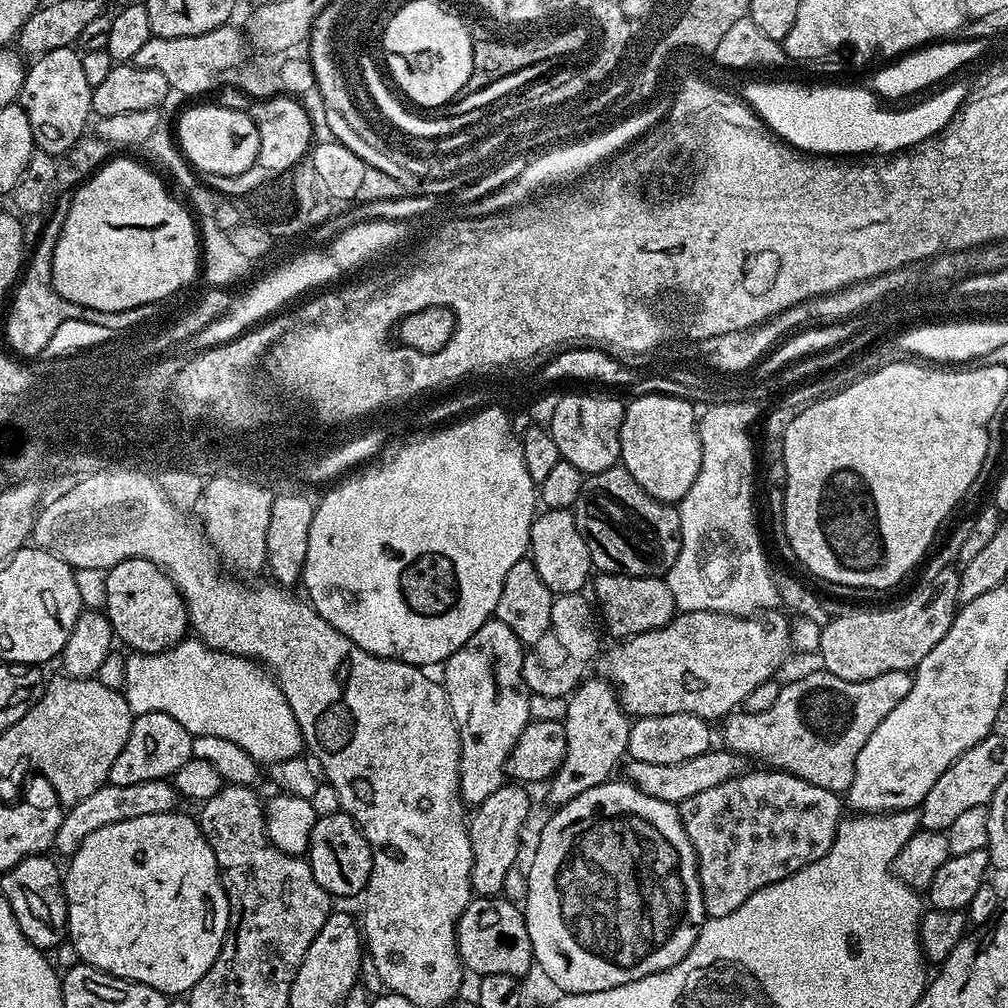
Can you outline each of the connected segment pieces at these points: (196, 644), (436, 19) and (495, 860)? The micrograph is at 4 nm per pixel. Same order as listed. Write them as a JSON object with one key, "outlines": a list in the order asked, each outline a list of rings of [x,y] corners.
{"outlines":[[[[185,638],[164,652],[132,652],[126,659],[122,691],[133,717],[151,712],[170,714],[170,718],[181,724],[192,737],[213,735],[226,738],[264,766],[286,762],[286,758],[301,755],[306,748],[304,736],[294,718],[294,710],[290,710],[275,676],[267,667],[246,656],[214,650],[198,638]]],[[[411,4],[389,27],[391,83],[419,101],[449,103],[468,88],[472,51],[469,25],[461,13],[437,4]]],[[[505,782],[501,788],[494,790],[486,802],[475,805],[470,816],[468,837],[470,838],[470,850],[472,851],[472,890],[476,896],[498,896],[505,890],[504,883],[516,864],[516,855],[520,852],[520,831],[528,820],[528,811],[532,808],[532,800],[528,797],[529,789],[516,782]]]]}

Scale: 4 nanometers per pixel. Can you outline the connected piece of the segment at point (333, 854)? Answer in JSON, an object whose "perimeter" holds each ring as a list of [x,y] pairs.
{"perimeter":[[[341,810],[316,818],[314,830],[310,830],[306,859],[318,886],[322,886],[322,890],[326,890],[329,896],[359,897],[370,878],[372,848],[363,830],[356,825],[356,819]]]}

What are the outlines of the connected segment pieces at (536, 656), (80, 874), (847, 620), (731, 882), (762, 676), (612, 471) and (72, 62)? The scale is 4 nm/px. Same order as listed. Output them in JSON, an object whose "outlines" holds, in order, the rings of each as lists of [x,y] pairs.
{"outlines":[[[[582,592],[557,595],[551,606],[549,636],[533,645],[525,655],[524,683],[533,694],[547,697],[567,697],[583,681],[590,660],[594,659],[600,644],[600,624],[593,601]]],[[[183,811],[163,812],[162,814],[146,814],[143,818],[130,818],[126,822],[114,822],[110,826],[102,826],[102,830],[94,830],[94,834],[87,836],[78,846],[76,853],[67,861],[66,871],[63,873],[64,897],[66,898],[66,906],[68,907],[68,939],[67,943],[74,946],[74,950],[80,956],[83,963],[94,966],[98,970],[102,970],[111,976],[117,976],[123,980],[133,980],[139,984],[145,984],[151,988],[157,988],[159,992],[167,994],[169,997],[175,998],[176,995],[187,994],[192,991],[192,987],[202,978],[202,974],[206,974],[206,970],[210,970],[210,966],[214,966],[214,958],[218,958],[220,948],[224,944],[224,936],[228,933],[228,896],[224,893],[224,883],[220,881],[220,867],[214,858],[214,850],[210,850],[210,846],[206,842],[206,838],[202,834],[199,823],[195,819],[192,820],[188,816],[183,816]]],[[[955,567],[944,568],[897,608],[833,615],[820,629],[818,657],[824,663],[823,671],[846,678],[846,682],[862,682],[878,678],[878,674],[914,670],[950,630],[960,604],[959,585],[959,571]]],[[[746,770],[741,776],[721,782],[710,790],[702,790],[702,794],[694,794],[694,798],[686,798],[686,802],[678,806],[682,826],[696,851],[702,902],[709,917],[725,916],[738,910],[750,894],[792,876],[802,870],[802,866],[810,866],[810,862],[818,862],[834,842],[836,828],[842,819],[842,800],[837,793],[822,790],[822,786],[814,786],[814,782],[806,782],[789,772],[762,771]]],[[[776,610],[769,611],[767,613],[768,621],[763,624],[760,618],[751,616],[731,616],[721,612],[680,612],[673,616],[672,621],[666,626],[662,626],[658,630],[643,632],[637,636],[627,637],[623,642],[617,643],[620,644],[617,648],[610,649],[608,657],[604,660],[604,668],[608,671],[606,673],[607,679],[618,689],[620,704],[629,717],[639,718],[641,716],[661,716],[662,714],[689,712],[709,722],[715,722],[716,719],[719,721],[737,711],[743,705],[746,694],[751,694],[762,682],[773,679],[777,675],[776,671],[783,666],[784,659],[788,656],[788,648],[790,649],[790,624],[789,621],[784,621],[778,613],[779,611]]],[[[622,466],[607,468],[601,472],[593,472],[587,477],[582,486],[582,490],[578,494],[578,502],[574,509],[576,513],[576,521],[578,522],[578,530],[582,534],[582,538],[586,538],[586,550],[590,550],[590,558],[592,559],[593,569],[600,572],[625,572],[631,576],[658,576],[663,577],[674,566],[674,562],[680,553],[680,513],[671,504],[664,504],[658,498],[654,498],[650,494],[646,494],[646,490],[642,490],[642,486],[638,486],[638,482],[631,476]]],[[[75,47],[50,50],[27,65],[18,103],[30,118],[33,145],[48,156],[63,155],[85,135],[88,116],[93,115],[92,87],[82,70],[82,55]]]]}

